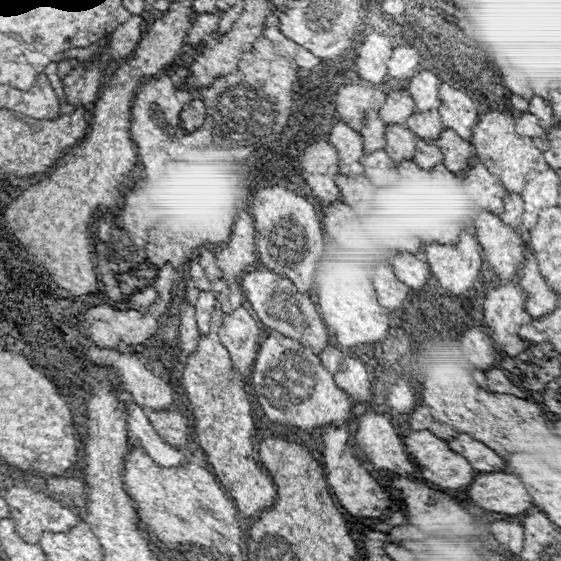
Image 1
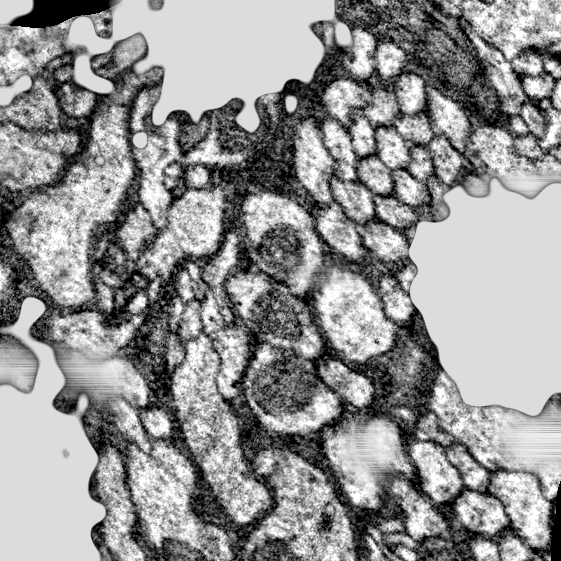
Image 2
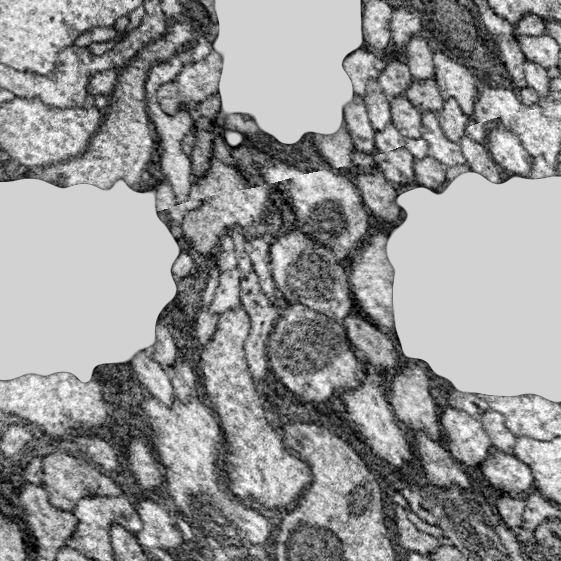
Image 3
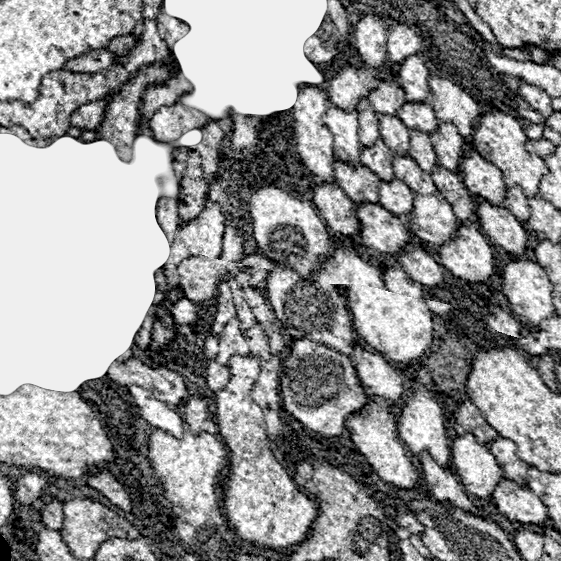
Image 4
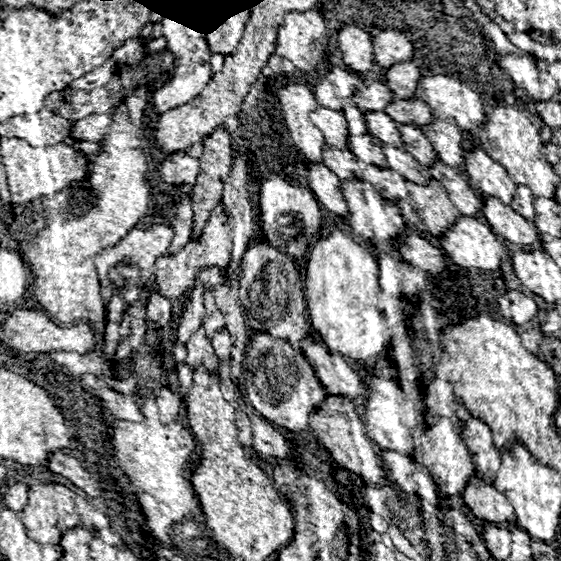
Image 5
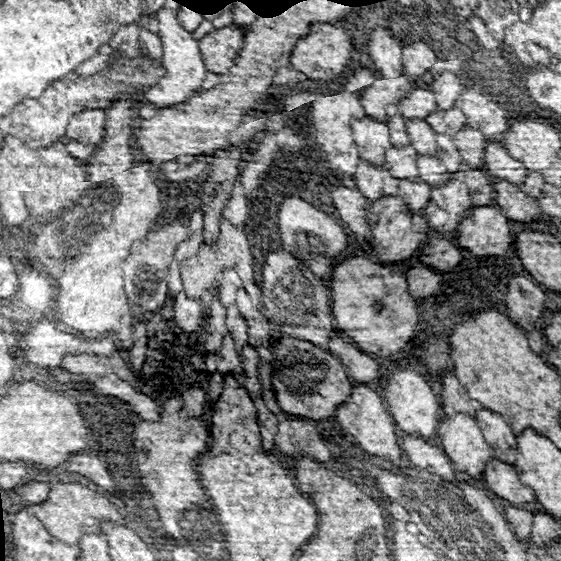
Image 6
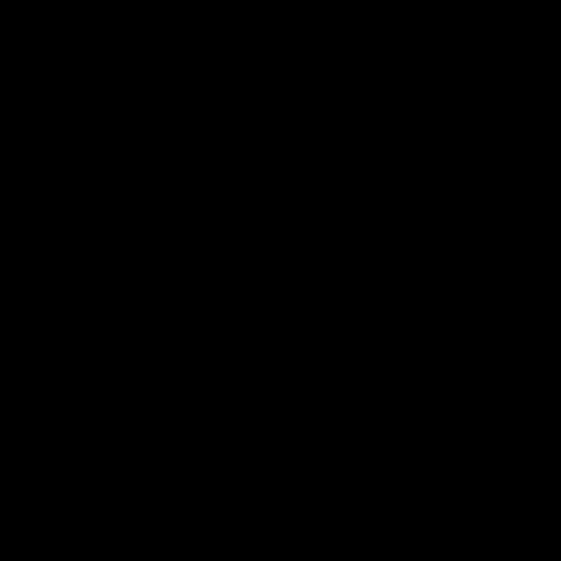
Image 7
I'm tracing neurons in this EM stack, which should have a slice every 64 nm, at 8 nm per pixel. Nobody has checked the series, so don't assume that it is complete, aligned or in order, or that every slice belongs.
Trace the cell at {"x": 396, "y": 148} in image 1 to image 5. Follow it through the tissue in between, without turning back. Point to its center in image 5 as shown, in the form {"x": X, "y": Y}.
{"x": 382, "y": 127}

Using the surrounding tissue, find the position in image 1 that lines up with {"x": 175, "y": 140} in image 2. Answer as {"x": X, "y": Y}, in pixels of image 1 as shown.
{"x": 174, "y": 131}

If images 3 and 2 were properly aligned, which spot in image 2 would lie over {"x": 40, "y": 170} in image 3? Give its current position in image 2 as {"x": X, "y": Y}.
{"x": 19, "y": 202}

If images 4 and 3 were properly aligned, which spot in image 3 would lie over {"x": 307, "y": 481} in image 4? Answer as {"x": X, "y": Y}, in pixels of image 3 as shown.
{"x": 296, "y": 448}

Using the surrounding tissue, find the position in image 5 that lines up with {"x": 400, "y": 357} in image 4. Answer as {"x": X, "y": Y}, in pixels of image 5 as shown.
{"x": 363, "y": 355}

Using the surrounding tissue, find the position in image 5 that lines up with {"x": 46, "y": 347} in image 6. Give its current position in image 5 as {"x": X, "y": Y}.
{"x": 17, "y": 336}

